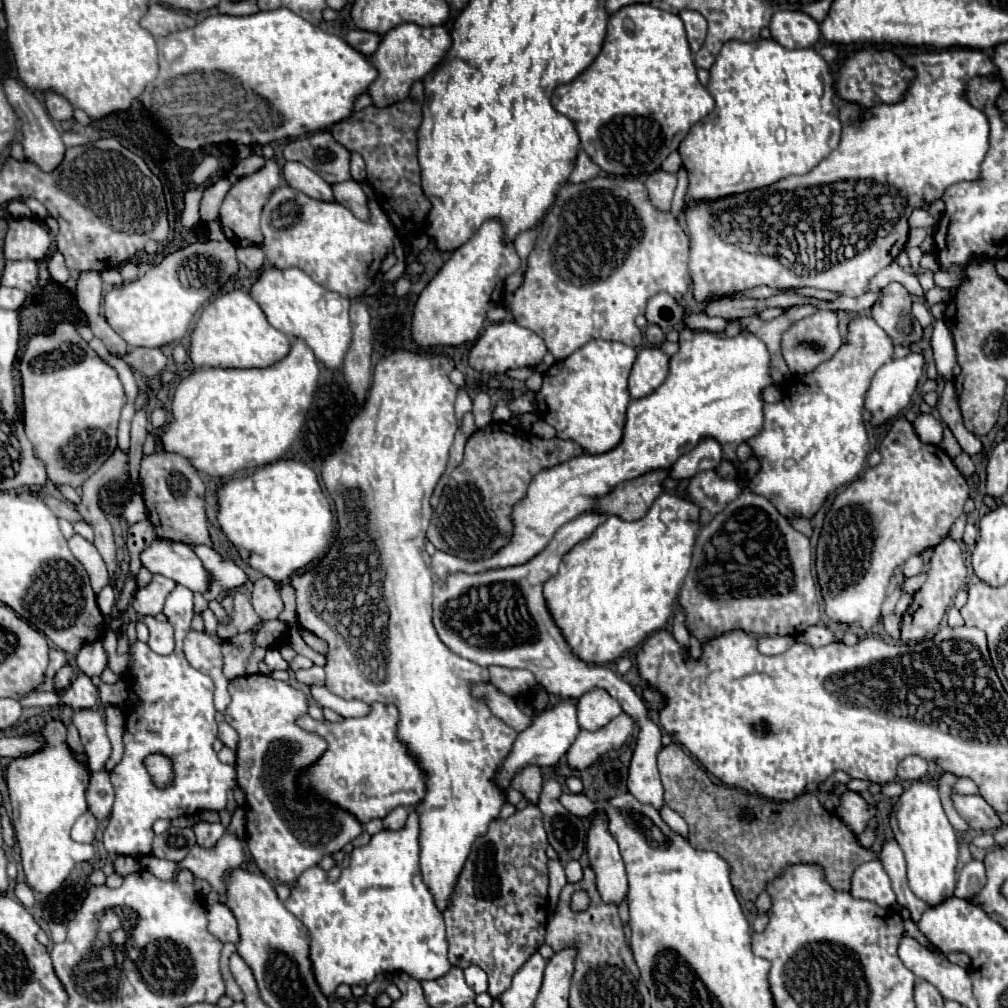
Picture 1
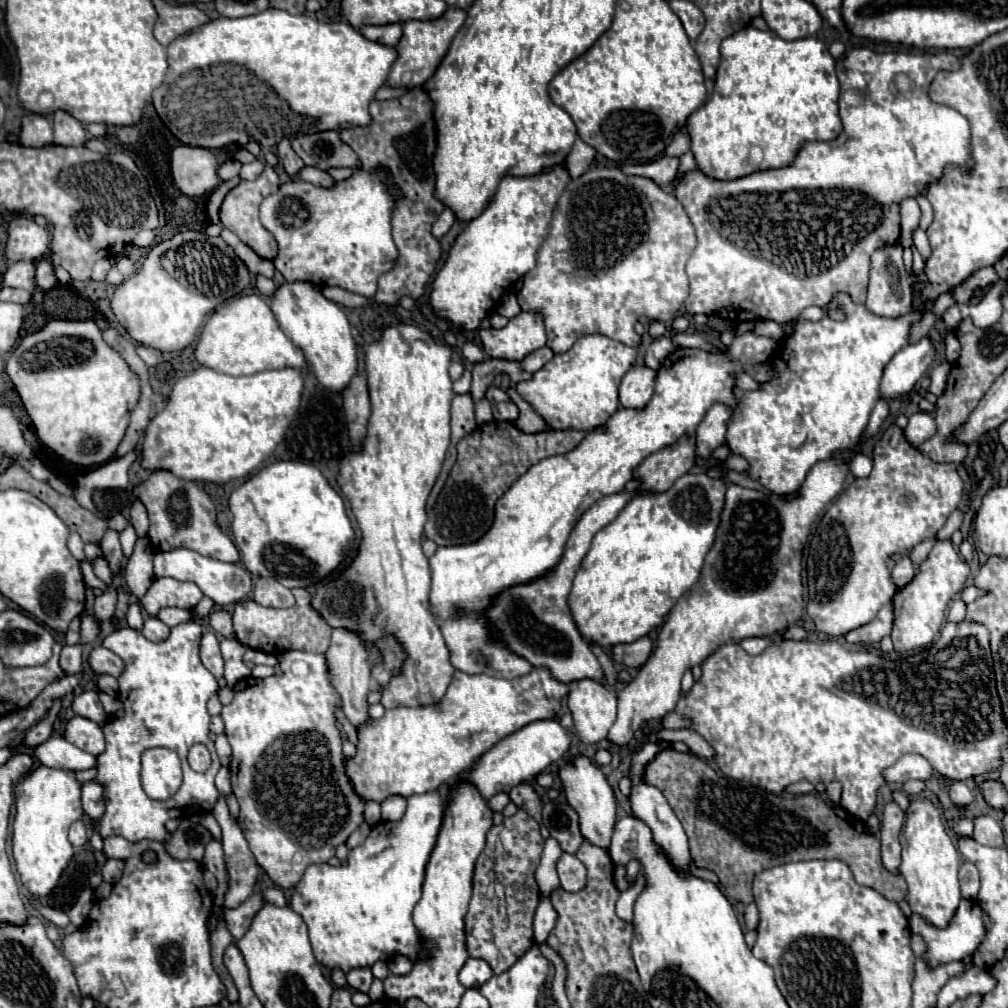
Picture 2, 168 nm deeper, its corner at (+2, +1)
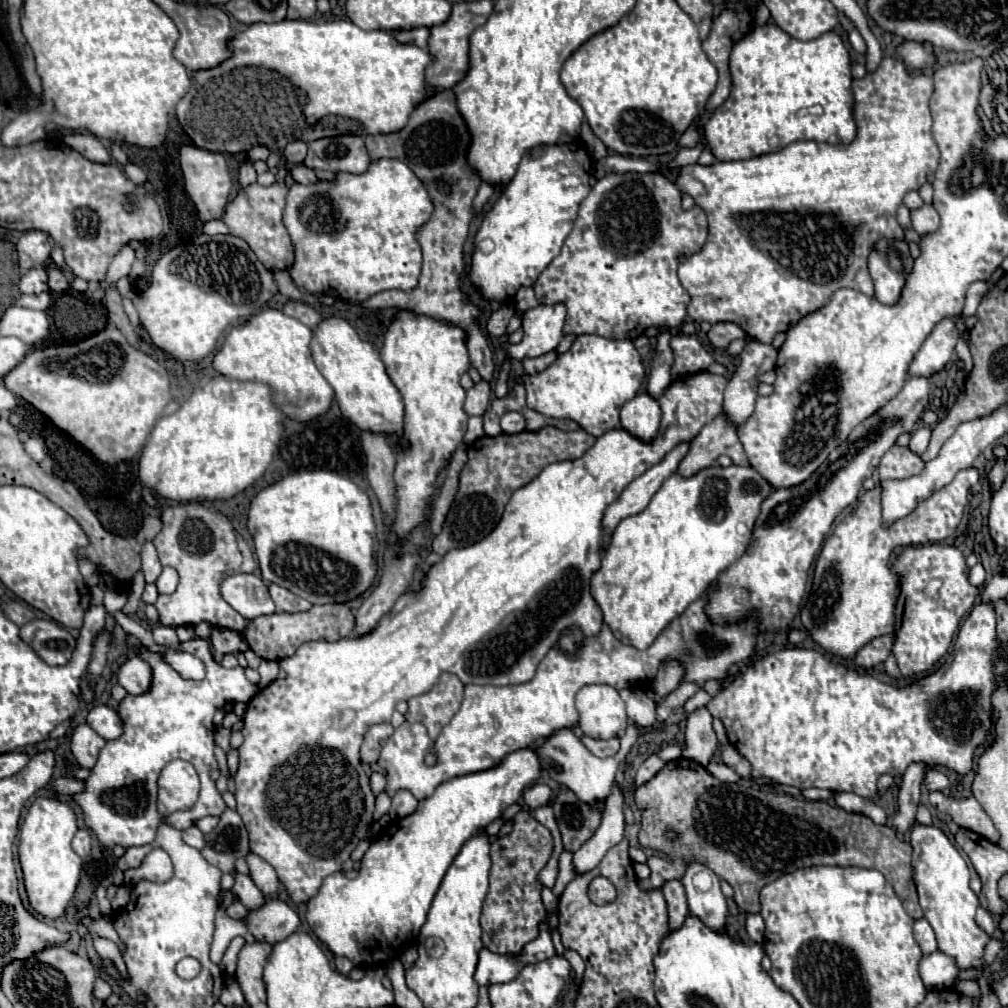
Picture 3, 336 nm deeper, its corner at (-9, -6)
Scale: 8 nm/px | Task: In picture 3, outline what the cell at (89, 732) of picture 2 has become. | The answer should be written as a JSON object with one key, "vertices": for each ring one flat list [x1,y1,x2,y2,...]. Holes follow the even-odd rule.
{"vertices":[[78,724,70,740,70,750,82,768,92,768,104,744,106,740,100,738,88,724]]}

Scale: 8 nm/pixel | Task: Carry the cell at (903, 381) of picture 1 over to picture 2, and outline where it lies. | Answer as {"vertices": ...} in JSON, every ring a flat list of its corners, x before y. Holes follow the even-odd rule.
{"vertices":[[927,337,919,343,905,345,887,363,881,377,881,397,893,401,913,389,913,385,927,373,935,359,935,349]]}

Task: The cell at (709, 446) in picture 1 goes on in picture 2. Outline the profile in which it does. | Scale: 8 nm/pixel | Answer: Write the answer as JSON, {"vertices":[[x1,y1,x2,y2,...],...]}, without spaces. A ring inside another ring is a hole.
{"vertices":[[713,405,695,433,695,453,699,459,711,459,713,451,725,443,727,423,731,409,725,405]]}

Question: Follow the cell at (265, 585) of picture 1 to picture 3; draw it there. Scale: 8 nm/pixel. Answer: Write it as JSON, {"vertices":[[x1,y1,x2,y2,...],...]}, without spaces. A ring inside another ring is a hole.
{"vertices":[[270,584,268,588,270,588,270,596,272,596,272,600,280,612,306,612,312,606,304,598,298,598,296,594,292,594,290,590,286,590,278,584]]}

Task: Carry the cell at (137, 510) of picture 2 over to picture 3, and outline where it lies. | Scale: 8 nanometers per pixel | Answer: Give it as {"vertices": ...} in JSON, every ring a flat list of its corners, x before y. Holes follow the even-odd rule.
{"vertices":[[146,542,144,548,142,548,142,572,144,572,146,584,156,582,158,574,162,572,162,566,158,562,158,556,156,556,156,550,154,550,152,542]]}

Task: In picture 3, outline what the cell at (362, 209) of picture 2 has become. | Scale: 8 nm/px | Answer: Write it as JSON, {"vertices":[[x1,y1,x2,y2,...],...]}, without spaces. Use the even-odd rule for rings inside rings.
{"vertices":[[382,158,378,162,372,162,368,166,368,170,364,174,346,174,346,172,338,172,334,180,318,180,314,184,292,184,292,188,288,190,288,200,286,200,286,210,284,210,284,226,288,228,288,234,292,238,294,244,294,252,296,252,296,260,294,260,294,268,290,268,290,276,294,280,294,284,302,290,308,290,312,294,330,294,338,300,344,300,352,306,362,304,366,298,382,292,382,290,404,290,410,292,416,288,418,284,418,276,420,276,420,262,422,262,422,250,420,244,416,242,416,230,420,226,424,226,430,216,434,212,434,204,428,196,428,190,424,188,424,184,418,180,418,176,410,170,410,166,406,166,402,160,396,158]]}

